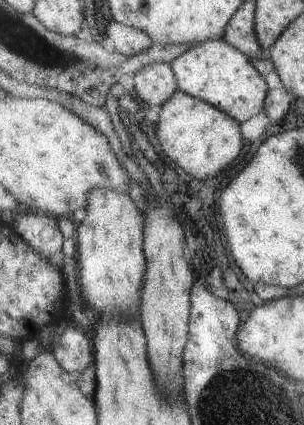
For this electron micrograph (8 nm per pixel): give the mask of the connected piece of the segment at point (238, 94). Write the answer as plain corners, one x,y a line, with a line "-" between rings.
225,37
196,45
172,64
179,79
180,90
219,107
240,123
250,121
265,111
269,94
268,80
260,73
252,58
240,48
234,47

